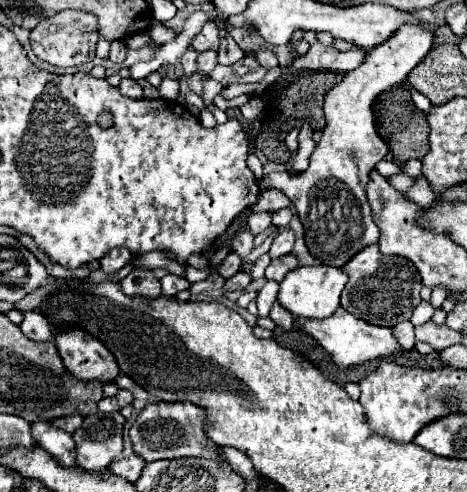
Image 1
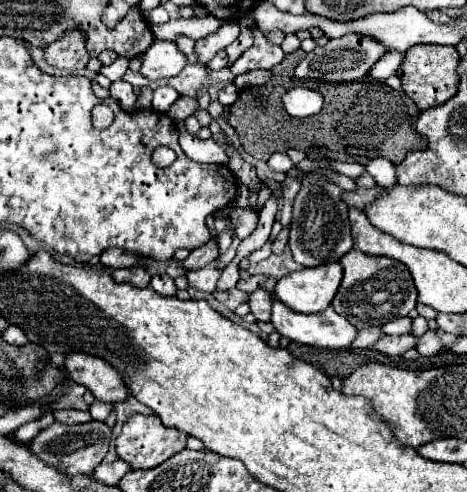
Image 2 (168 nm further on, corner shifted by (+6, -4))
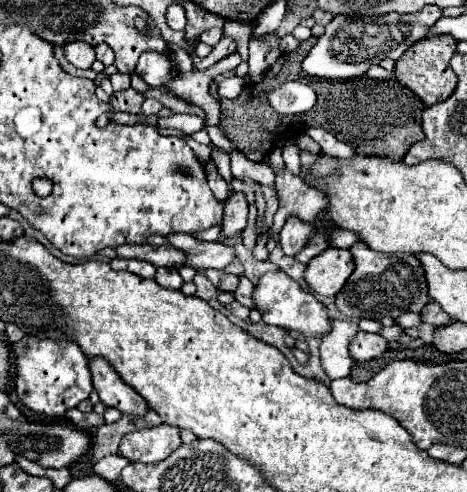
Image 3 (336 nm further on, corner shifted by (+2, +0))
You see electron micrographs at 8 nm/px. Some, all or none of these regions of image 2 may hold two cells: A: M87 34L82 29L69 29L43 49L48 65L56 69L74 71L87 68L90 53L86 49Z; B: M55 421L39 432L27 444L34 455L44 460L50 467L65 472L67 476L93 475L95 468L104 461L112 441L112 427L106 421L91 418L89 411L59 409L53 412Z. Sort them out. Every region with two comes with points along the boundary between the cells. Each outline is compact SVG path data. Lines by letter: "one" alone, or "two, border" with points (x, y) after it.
A: one
B: two, border (92, 420), (76, 424), (65, 424), (55, 421)

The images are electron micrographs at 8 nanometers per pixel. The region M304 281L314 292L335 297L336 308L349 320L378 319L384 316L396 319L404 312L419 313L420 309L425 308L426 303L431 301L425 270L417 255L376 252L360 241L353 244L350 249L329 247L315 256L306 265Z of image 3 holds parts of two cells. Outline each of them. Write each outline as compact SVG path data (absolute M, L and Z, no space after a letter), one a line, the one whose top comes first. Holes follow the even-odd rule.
M360 241L353 244L349 251L355 270L335 297L336 308L347 319L378 319L384 316L396 319L404 312L419 313L431 301L425 270L417 255L376 252Z
M329 247L306 265L304 281L314 292L336 297L355 270L349 249Z

